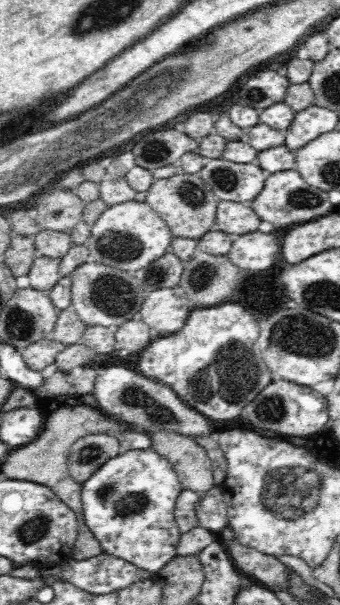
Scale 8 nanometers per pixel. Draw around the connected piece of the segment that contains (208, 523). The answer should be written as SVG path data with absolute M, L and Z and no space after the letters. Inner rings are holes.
M214 486L203 495L200 495L194 514L200 522L200 527L211 532L221 531L223 527L228 526L228 514L226 513L226 504L220 486Z

